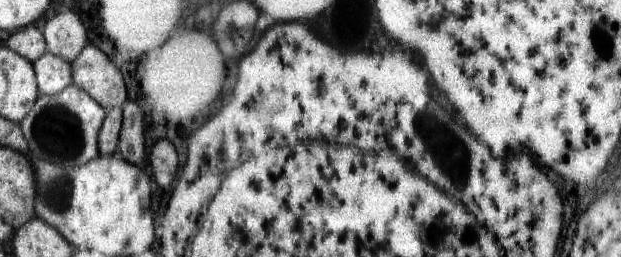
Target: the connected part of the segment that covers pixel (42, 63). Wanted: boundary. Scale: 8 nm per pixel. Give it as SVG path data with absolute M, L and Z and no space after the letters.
M46 51L33 62L40 95L52 96L73 82L71 63Z

